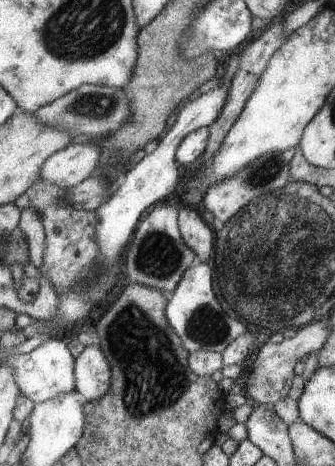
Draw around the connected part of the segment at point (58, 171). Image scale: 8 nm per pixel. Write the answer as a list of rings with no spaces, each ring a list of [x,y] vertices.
[[[90,141],[68,144],[42,163],[38,179],[68,189],[95,174],[100,149]]]

